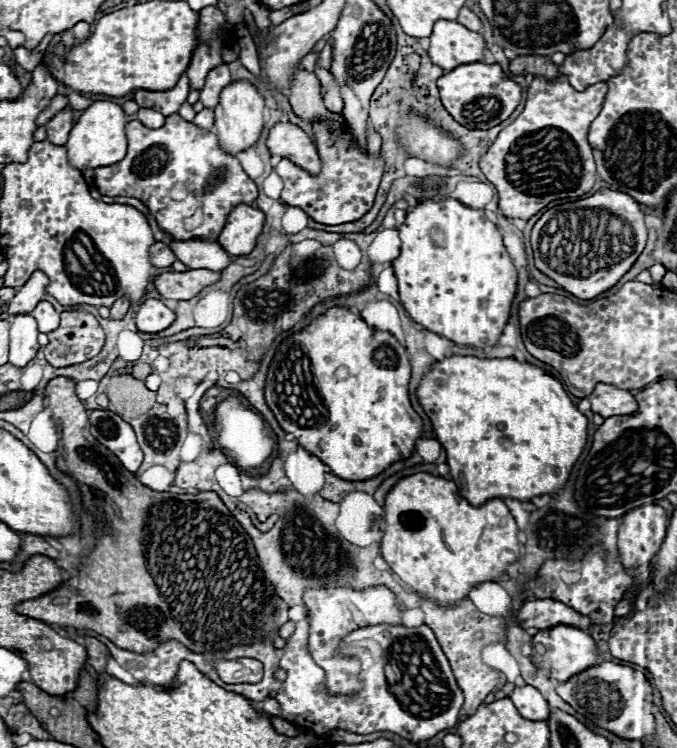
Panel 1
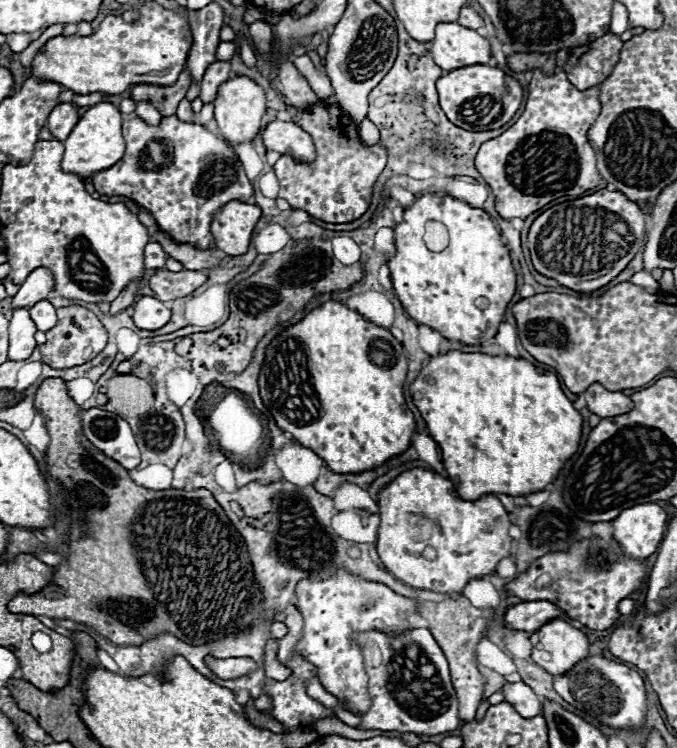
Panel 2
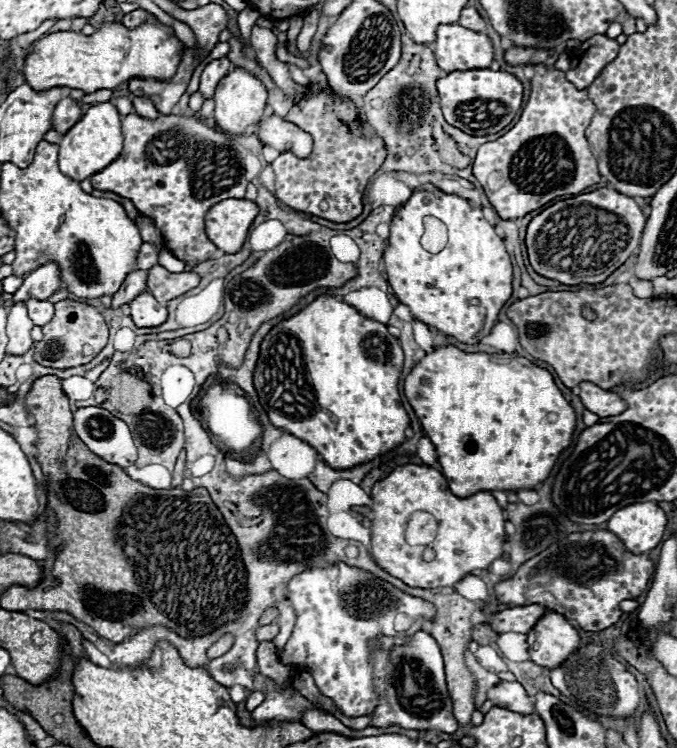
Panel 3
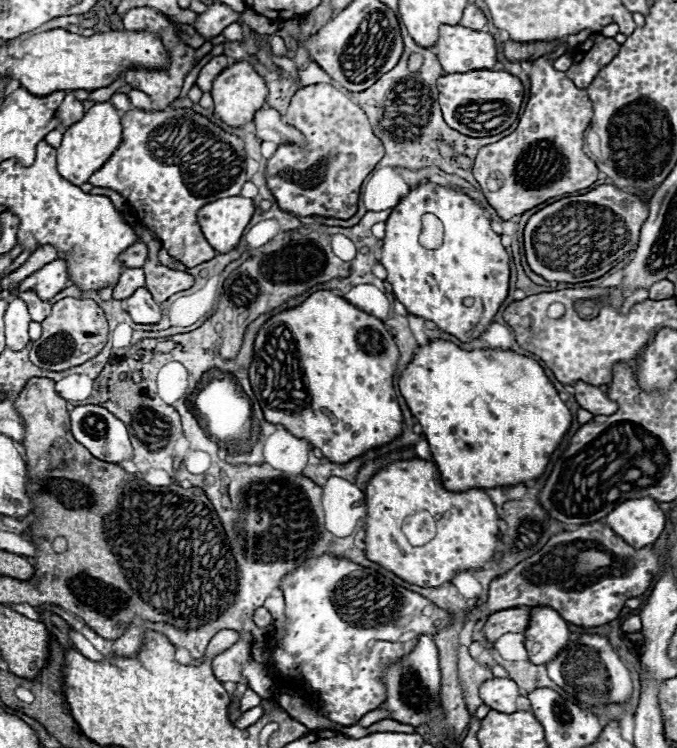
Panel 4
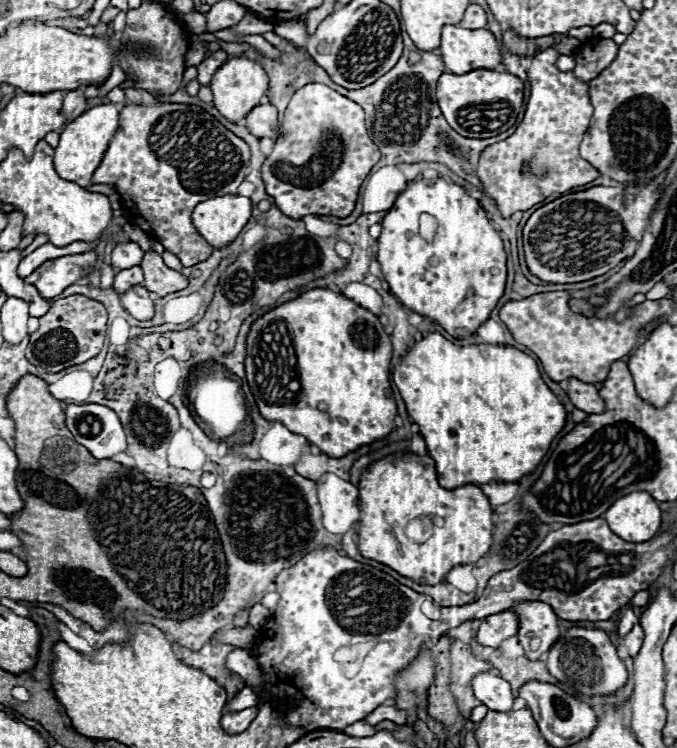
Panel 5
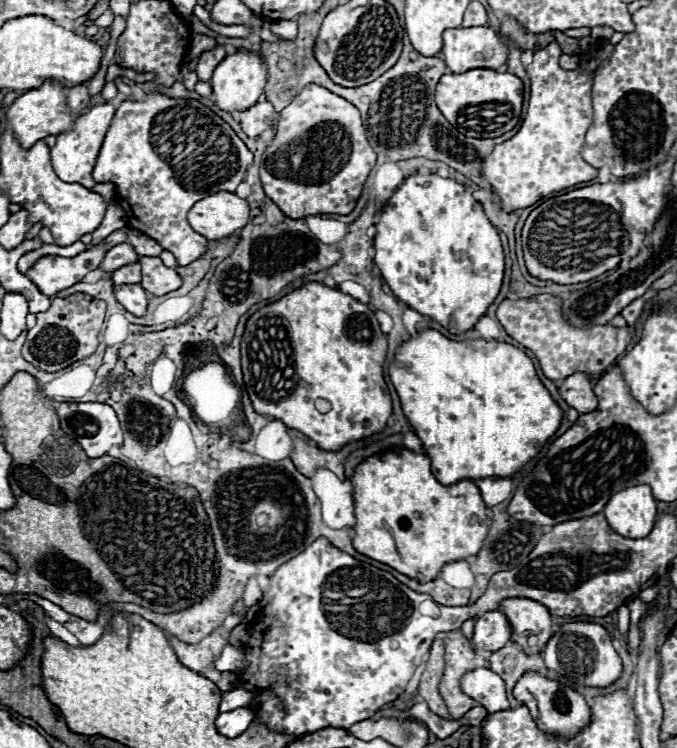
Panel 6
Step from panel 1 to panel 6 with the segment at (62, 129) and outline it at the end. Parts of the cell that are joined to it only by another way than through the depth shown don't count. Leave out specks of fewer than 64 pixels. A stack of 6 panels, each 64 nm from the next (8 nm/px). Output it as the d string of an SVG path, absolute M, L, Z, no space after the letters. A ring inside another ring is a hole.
M88 82L86 84L78 84L74 88L68 90L68 108L72 114L80 114L90 102L90 94L88 94Z

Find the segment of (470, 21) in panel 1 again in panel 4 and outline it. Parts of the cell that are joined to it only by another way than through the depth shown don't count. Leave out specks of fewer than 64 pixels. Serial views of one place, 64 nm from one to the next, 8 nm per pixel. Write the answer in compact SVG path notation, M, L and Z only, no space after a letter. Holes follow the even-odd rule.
M470 4L470 6L466 6L466 10L464 10L464 16L462 16L462 20L460 20L460 26L466 26L466 28L470 28L470 30L484 30L484 26L486 26L486 16L482 14L482 10L480 10L478 6Z

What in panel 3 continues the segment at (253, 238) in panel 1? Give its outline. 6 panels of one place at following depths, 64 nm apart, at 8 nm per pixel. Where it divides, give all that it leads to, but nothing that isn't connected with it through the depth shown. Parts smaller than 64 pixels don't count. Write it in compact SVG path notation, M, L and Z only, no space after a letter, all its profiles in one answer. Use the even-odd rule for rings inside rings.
M228 198L212 206L206 214L208 238L226 254L242 250L248 230L258 216L258 206L244 198Z

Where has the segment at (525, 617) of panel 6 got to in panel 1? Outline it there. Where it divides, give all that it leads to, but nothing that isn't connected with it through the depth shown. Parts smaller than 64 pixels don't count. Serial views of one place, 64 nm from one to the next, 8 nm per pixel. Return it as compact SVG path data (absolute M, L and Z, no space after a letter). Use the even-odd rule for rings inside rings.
M554 626L548 630L540 630L534 638L532 638L532 662L544 670L548 674L548 678L558 680L558 682L566 682L572 676L592 668L598 664L598 654L596 654L596 642L592 640L590 634L586 634L584 630L578 630L574 626Z

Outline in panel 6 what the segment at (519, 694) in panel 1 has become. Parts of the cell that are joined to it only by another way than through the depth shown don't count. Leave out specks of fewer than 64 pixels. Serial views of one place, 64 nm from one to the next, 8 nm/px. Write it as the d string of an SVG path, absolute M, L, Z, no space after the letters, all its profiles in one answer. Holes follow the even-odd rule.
M476 668L462 678L462 690L482 704L488 712L508 710L510 702L506 696L504 680L490 668Z

